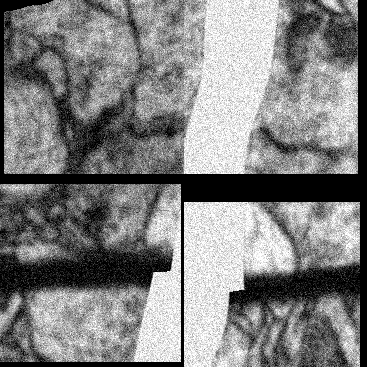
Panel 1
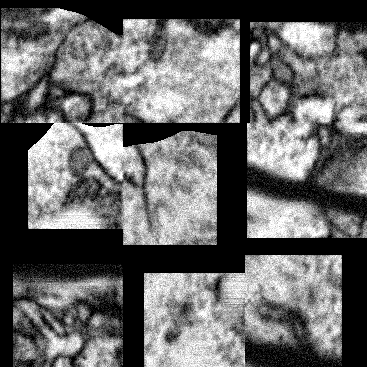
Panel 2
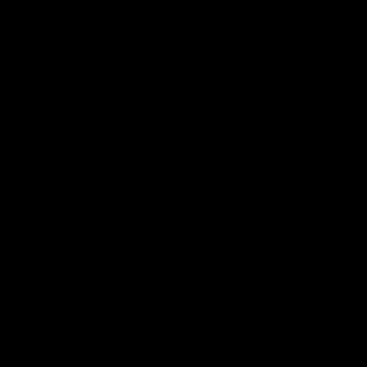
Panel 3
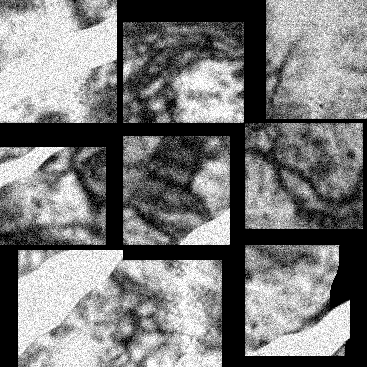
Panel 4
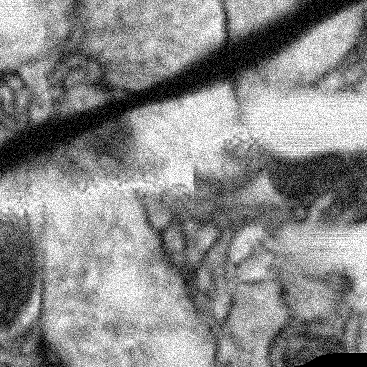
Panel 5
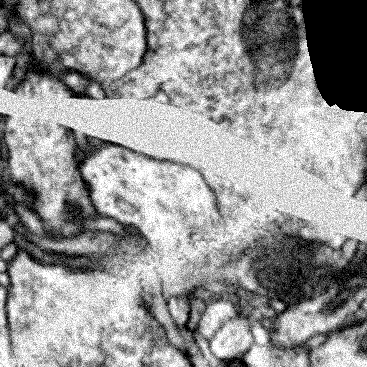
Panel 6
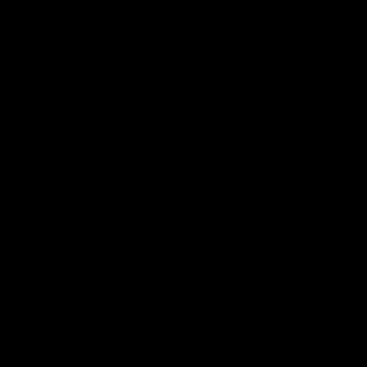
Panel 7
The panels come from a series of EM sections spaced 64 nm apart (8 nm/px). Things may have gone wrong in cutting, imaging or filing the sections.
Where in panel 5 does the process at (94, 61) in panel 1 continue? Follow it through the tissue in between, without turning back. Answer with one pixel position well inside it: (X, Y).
(160, 45)

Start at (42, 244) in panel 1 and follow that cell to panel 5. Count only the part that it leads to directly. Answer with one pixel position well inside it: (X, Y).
(115, 319)

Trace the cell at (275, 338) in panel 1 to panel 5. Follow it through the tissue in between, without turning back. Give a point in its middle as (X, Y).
(257, 269)

